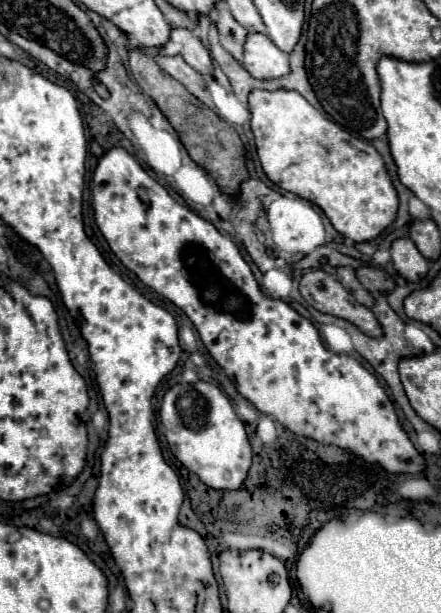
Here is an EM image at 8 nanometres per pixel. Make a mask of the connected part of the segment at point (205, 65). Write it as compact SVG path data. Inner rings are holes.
M173 27L171 29L171 41L173 43L181 43L181 57L193 67L197 69L201 75L211 75L213 67L211 67L211 57L207 53L207 49L203 47L203 43L195 37L193 31L183 29L183 27Z

